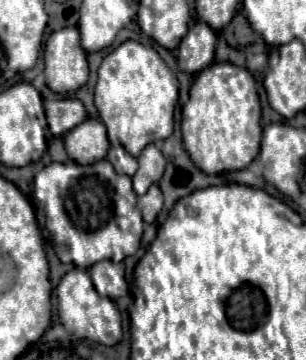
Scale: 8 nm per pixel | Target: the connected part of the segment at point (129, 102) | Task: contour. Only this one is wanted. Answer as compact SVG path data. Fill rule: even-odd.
M128 40L102 60L94 88L94 102L108 128L108 138L112 140L114 134L132 156L138 156L146 144L166 140L172 134L178 80L152 46Z

